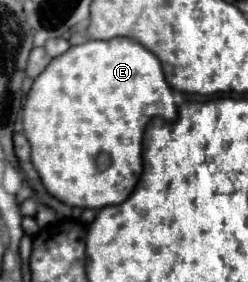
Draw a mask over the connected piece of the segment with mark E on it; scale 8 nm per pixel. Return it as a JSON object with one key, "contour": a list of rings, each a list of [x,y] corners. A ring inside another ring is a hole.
{"contour":[[[114,37],[108,41],[74,45],[66,53],[54,57],[28,91],[22,109],[22,125],[24,137],[32,145],[32,165],[46,191],[70,207],[102,209],[122,203],[136,187],[142,171],[142,135],[148,121],[152,117],[162,117],[172,122],[177,115],[174,91],[166,83],[156,55],[130,37]],[[100,153],[110,155],[110,165],[104,171],[96,167]]]}

